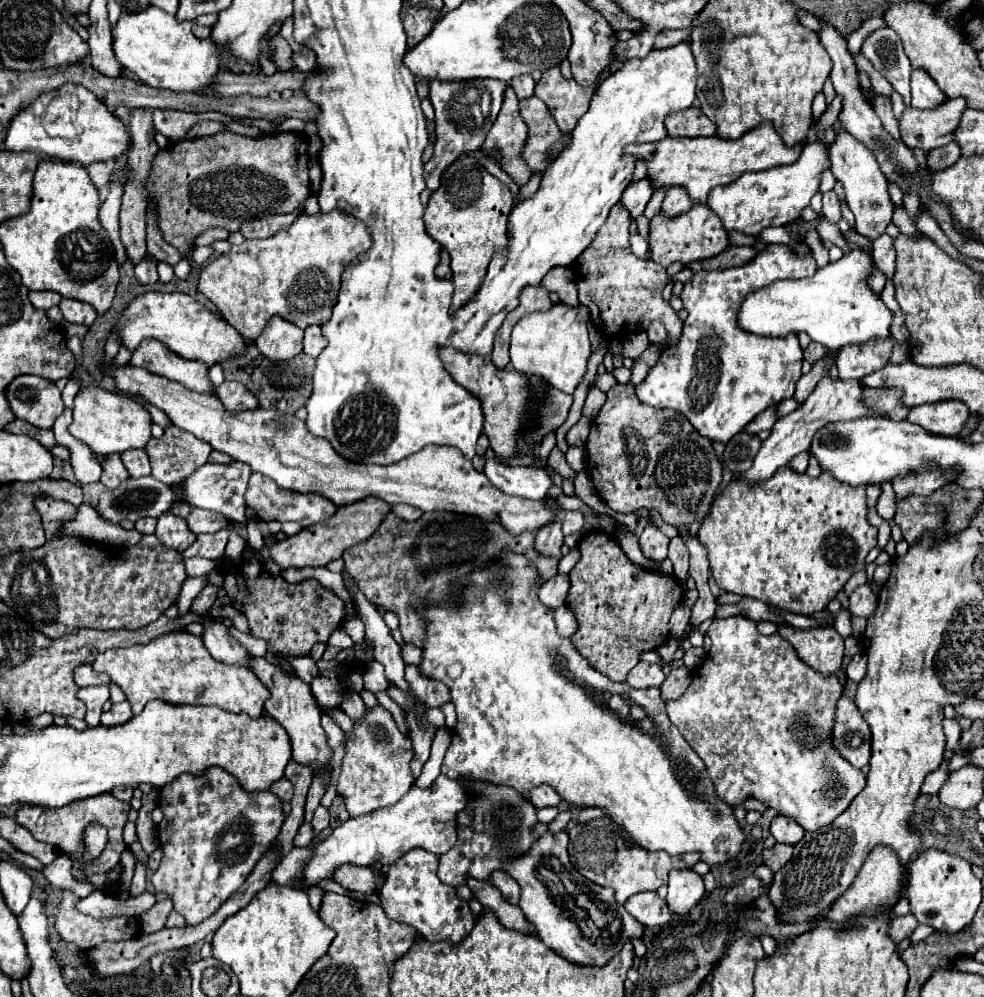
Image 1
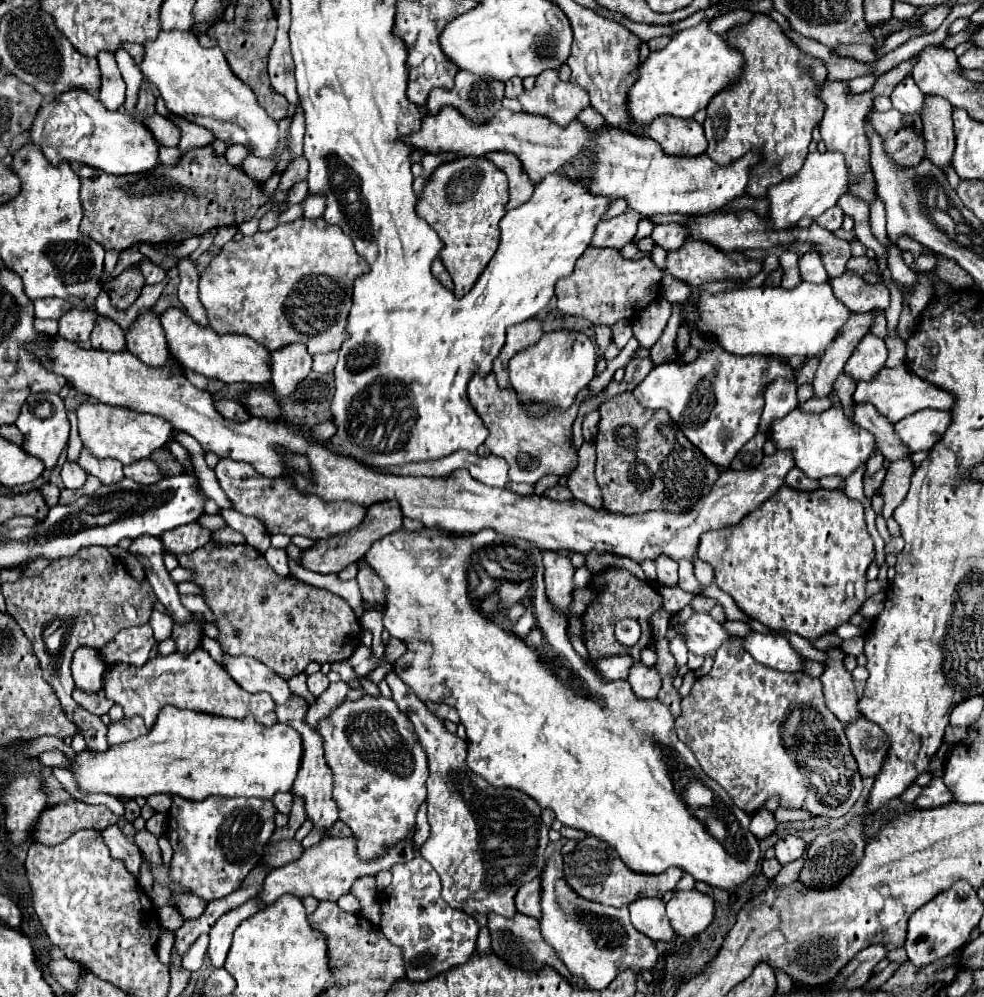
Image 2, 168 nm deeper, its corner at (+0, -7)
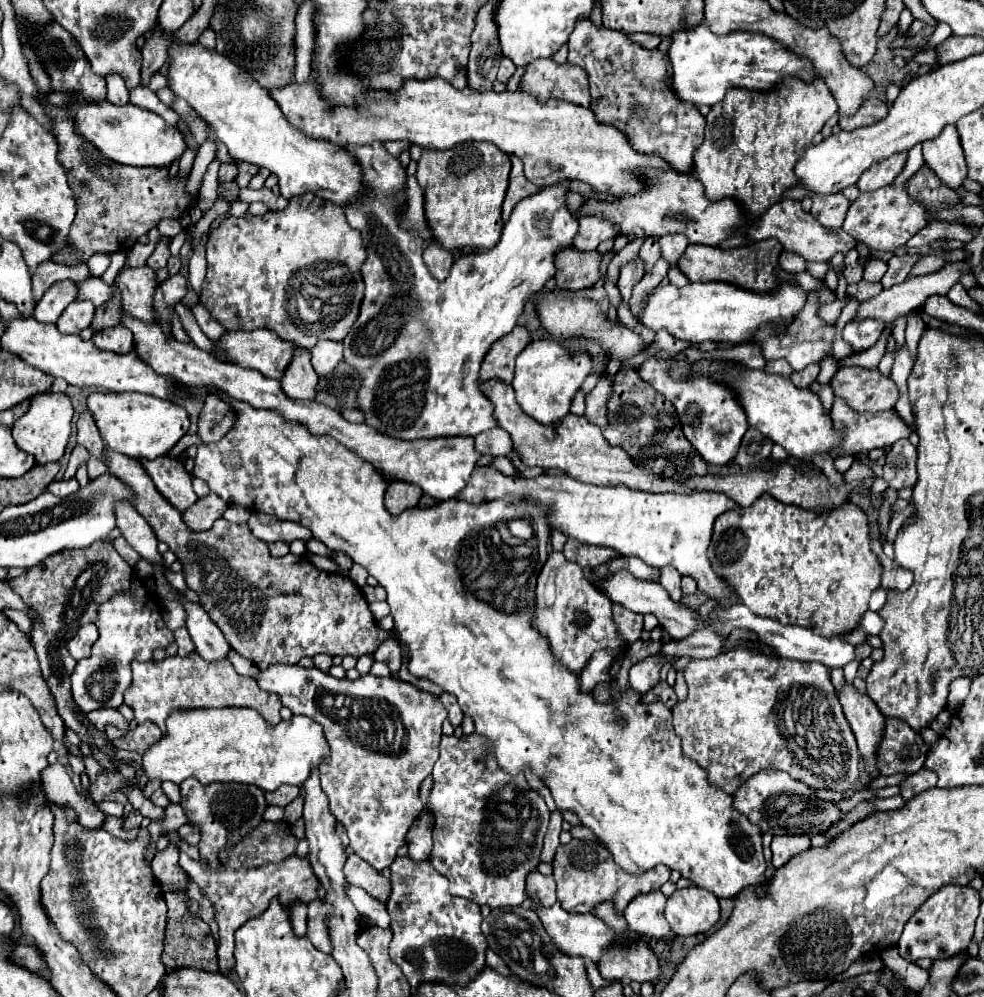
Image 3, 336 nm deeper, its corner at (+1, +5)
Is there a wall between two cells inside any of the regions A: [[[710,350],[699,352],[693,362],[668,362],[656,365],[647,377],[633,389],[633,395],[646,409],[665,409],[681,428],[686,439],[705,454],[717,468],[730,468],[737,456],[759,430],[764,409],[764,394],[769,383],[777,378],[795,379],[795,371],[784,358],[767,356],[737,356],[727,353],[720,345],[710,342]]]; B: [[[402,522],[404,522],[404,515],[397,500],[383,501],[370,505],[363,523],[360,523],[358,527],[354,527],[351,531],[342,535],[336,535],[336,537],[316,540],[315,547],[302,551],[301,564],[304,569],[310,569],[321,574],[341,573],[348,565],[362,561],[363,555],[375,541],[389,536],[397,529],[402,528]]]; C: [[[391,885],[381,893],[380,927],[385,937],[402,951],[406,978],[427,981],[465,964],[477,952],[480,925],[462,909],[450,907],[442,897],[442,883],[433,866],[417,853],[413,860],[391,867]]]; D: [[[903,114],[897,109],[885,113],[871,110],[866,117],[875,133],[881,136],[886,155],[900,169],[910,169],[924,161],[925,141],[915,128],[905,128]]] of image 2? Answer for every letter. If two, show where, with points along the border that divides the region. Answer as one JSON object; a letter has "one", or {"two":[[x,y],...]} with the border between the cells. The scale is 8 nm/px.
{"A":"one","B":"one","C":"one","D":"one"}

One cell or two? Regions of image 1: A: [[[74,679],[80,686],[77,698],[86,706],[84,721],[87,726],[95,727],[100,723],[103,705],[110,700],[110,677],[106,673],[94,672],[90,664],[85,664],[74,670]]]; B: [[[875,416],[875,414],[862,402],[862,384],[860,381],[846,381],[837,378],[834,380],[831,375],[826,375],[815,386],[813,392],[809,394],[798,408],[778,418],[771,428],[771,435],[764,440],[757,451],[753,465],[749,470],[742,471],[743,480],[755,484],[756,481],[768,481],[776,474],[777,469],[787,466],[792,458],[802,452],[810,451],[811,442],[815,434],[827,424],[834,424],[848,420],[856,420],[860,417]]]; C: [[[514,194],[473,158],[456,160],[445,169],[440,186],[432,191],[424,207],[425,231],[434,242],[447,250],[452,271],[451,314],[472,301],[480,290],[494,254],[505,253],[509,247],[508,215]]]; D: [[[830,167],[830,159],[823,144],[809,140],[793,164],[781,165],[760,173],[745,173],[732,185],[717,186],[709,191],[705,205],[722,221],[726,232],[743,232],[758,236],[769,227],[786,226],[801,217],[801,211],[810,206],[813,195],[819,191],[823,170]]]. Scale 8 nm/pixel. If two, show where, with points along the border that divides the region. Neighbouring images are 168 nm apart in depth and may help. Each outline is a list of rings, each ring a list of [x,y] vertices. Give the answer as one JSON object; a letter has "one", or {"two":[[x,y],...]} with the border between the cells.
{"A":{"two":[[107,685],[99,684],[80,687]]},"B":"one","C":"one","D":"one"}

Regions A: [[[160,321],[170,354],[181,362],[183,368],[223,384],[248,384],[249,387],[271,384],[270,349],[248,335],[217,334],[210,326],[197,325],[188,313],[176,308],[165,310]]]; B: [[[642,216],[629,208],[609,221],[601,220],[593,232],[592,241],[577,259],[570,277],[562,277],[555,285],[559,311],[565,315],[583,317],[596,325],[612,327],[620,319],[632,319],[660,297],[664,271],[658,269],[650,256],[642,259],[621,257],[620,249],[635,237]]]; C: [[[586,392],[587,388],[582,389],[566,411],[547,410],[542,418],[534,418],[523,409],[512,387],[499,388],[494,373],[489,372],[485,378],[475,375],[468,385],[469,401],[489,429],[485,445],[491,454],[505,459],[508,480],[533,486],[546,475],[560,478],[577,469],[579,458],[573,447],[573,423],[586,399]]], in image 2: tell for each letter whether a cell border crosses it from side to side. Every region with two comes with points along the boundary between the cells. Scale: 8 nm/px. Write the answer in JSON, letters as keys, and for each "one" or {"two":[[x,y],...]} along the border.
{"A":"one","B":{"two":[[590,246],[609,247],[618,250]]},"C":"one"}

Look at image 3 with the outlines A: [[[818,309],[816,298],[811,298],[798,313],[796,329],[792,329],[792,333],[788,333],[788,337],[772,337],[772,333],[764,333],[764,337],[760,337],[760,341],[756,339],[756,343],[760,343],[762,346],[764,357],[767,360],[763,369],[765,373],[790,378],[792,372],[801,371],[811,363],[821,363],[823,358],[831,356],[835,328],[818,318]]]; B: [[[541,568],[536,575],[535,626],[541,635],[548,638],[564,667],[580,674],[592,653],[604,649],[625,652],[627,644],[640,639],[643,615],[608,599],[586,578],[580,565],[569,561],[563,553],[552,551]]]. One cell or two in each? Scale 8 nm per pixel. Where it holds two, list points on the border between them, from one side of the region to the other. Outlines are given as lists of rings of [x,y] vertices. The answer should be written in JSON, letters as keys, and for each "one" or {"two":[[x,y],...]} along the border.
{"A":{"two":[[767,361],[781,357],[794,370]]},"B":{"two":[[613,602],[611,604],[611,617],[615,623],[617,633],[627,643]]}}

